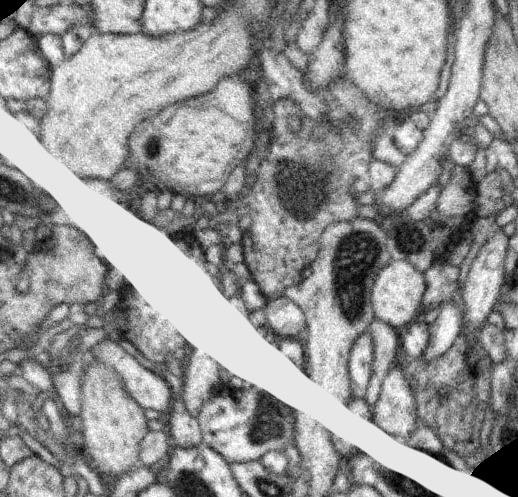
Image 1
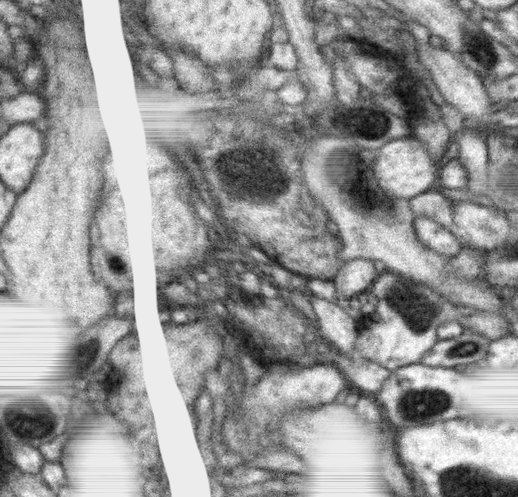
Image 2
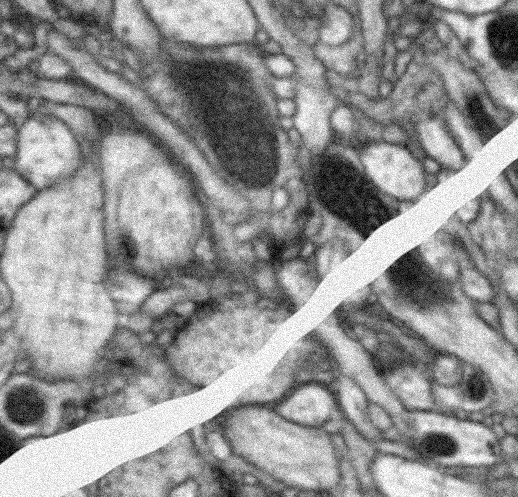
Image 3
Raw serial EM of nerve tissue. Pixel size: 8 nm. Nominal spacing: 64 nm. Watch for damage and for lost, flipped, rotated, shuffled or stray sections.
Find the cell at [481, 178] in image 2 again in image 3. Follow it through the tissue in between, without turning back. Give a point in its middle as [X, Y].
[434, 137]

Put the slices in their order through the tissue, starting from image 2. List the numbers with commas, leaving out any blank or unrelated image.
2, 1, 3

